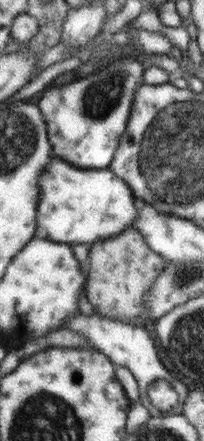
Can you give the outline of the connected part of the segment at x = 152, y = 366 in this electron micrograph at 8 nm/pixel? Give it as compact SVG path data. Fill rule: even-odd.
M78 312L76 316L70 318L70 322L66 324L66 328L74 329L78 333L82 333L84 337L88 337L88 341L92 343L92 348L96 349L102 353L105 353L110 357L114 363L127 367L132 373L139 391L139 400L142 406L144 406L150 416L167 416L167 415L178 415L182 409L184 403L184 397L186 397L186 389L180 380L174 378L172 375L168 375L168 371L160 365L158 357L156 357L156 351L154 351L154 345L152 345L152 339L148 335L148 331L143 325L133 325L128 321L120 321L119 319L112 319L110 317L104 317L104 315L99 315L98 313L93 313L91 316L82 315ZM156 379L164 379L166 383L172 385L172 389L176 391L178 403L174 409L166 411L166 413L160 413L158 409L150 405L148 397L146 397L146 389L152 381Z

